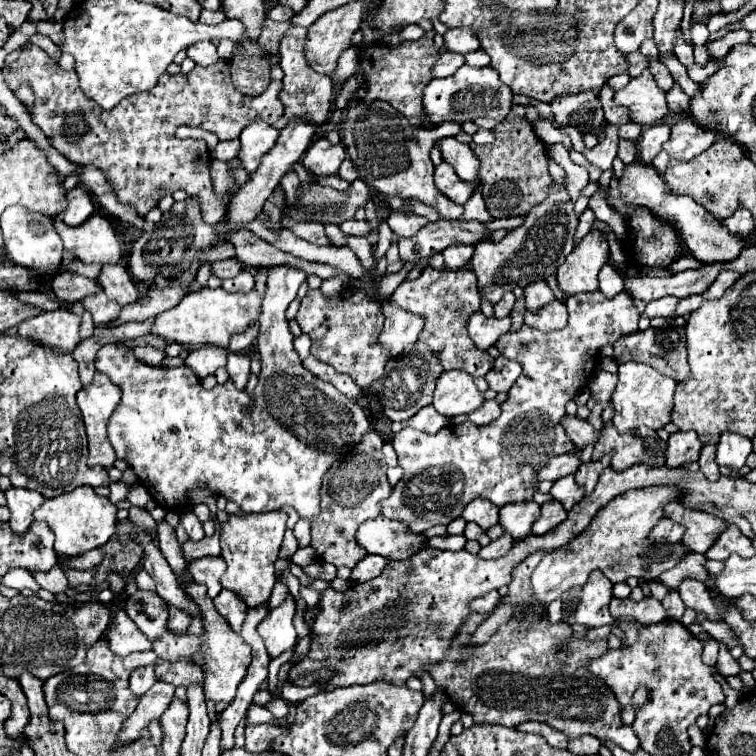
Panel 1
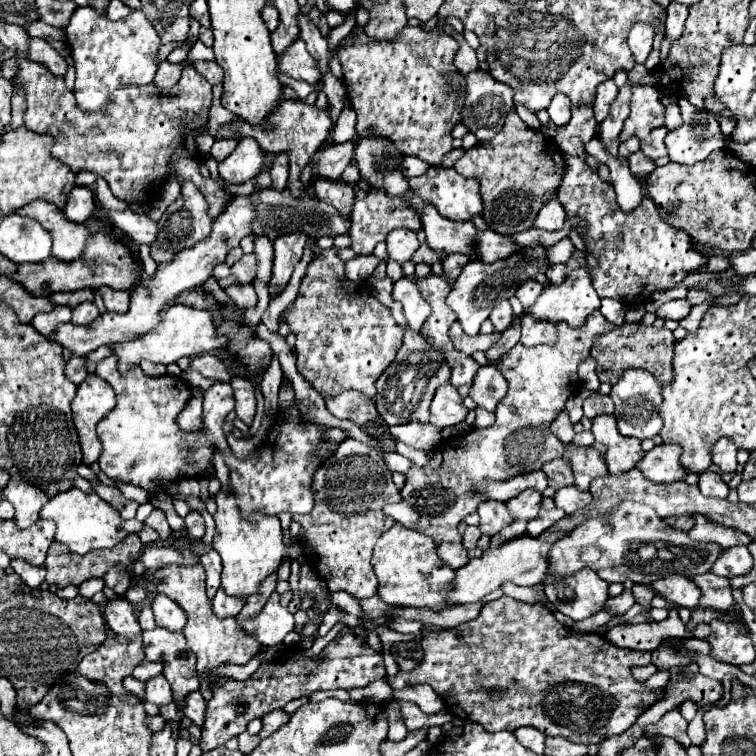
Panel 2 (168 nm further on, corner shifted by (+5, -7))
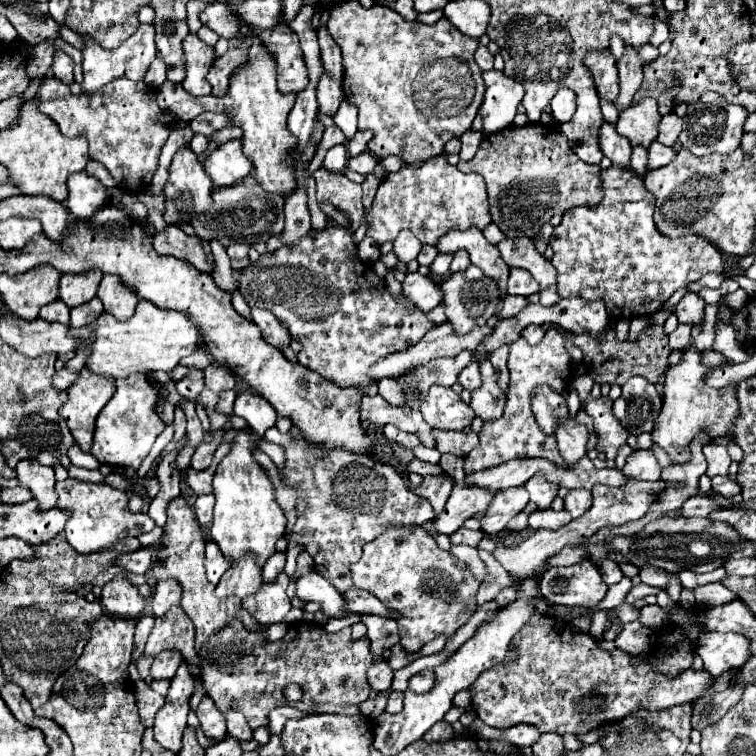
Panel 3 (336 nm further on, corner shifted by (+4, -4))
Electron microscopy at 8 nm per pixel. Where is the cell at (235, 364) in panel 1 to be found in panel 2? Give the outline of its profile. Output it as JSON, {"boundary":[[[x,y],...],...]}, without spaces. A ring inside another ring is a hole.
{"boundary":[[[232,378],[230,386],[234,388],[234,398],[236,398],[236,416],[246,424],[252,426],[252,418],[256,414],[256,388],[250,380],[246,378]]]}

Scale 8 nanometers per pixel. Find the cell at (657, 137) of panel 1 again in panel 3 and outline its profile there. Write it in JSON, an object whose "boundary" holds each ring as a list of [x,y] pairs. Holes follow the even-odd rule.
{"boundary":[[[669,113],[669,115],[661,117],[657,141],[663,143],[663,145],[667,145],[667,147],[673,147],[675,141],[677,141],[677,137],[679,137],[679,133],[681,133],[681,125],[683,125],[683,121],[675,113]]]}

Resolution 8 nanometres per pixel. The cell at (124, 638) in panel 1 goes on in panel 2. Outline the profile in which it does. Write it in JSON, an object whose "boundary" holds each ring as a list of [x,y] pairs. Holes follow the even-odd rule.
{"boundary":[[[116,598],[108,600],[104,606],[104,618],[108,628],[116,636],[136,636],[142,634],[142,628],[138,624],[134,606],[126,598]]]}

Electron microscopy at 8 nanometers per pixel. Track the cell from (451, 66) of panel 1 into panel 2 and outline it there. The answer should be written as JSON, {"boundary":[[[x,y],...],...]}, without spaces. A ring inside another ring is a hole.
{"boundary":[[[444,23],[443,29],[444,32],[452,36],[460,46],[460,52],[458,52],[458,56],[456,56],[456,60],[454,60],[454,66],[458,68],[458,72],[468,74],[468,72],[478,70],[478,58],[476,58],[476,52],[468,46],[463,34],[458,33],[447,23]]]}

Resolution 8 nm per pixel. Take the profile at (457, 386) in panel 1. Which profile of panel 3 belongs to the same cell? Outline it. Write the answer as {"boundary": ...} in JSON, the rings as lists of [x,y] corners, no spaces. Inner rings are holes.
{"boundary":[[[433,385],[429,389],[427,399],[421,403],[421,413],[425,419],[429,419],[431,427],[445,431],[461,431],[463,427],[471,425],[475,417],[473,409],[463,403],[463,399],[451,387],[443,385]]]}

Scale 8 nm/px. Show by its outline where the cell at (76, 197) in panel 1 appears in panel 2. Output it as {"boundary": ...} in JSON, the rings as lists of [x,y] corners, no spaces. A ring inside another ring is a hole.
{"boundary":[[[74,186],[68,194],[68,202],[64,206],[64,214],[72,222],[86,222],[94,212],[94,194],[88,186]]]}

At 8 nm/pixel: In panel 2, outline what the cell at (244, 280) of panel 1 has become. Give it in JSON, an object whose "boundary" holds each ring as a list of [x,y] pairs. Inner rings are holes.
{"boundary":[[[234,284],[234,286],[226,288],[226,294],[228,294],[242,310],[254,308],[256,302],[258,302],[258,296],[256,296],[252,284]]]}

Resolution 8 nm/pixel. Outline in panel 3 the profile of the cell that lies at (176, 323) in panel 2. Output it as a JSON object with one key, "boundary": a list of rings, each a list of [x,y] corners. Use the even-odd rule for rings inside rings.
{"boundary":[[[139,301],[137,311],[129,321],[117,321],[113,315],[101,315],[93,325],[73,329],[71,335],[83,339],[81,347],[89,345],[89,335],[95,331],[95,341],[91,343],[91,355],[87,367],[103,377],[125,379],[137,371],[171,371],[177,367],[179,359],[193,355],[199,349],[199,329],[193,325],[189,313],[169,311],[155,307],[151,301]]]}

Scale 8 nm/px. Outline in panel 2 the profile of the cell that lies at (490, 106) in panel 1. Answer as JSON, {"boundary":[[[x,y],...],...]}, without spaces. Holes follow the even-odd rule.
{"boundary":[[[476,70],[472,74],[466,76],[466,106],[464,106],[464,116],[462,116],[462,124],[472,126],[472,134],[484,142],[490,140],[492,136],[496,136],[502,126],[504,120],[508,116],[508,112],[514,106],[514,90],[498,80],[494,80],[488,72],[484,70]]]}

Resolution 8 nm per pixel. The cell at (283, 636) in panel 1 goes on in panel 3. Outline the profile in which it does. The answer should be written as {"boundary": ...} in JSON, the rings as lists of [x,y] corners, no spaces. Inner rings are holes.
{"boundary":[[[281,573],[273,585],[263,585],[255,595],[245,599],[243,609],[249,611],[249,615],[261,625],[283,623],[285,615],[291,609],[291,601],[285,595],[287,585],[289,585],[289,577]]]}

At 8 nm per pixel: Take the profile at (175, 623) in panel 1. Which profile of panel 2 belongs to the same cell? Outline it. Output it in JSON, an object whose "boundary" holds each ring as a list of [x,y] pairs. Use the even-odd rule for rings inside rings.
{"boundary":[[[156,594],[152,600],[152,610],[154,610],[154,618],[156,624],[162,628],[170,628],[172,632],[182,632],[184,624],[186,624],[186,616],[184,610],[170,600],[164,594]]]}

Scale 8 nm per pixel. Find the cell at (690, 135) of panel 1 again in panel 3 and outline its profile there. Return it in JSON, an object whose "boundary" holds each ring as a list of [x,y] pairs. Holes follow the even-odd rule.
{"boundary":[[[709,91],[699,101],[687,107],[687,113],[683,117],[683,131],[677,141],[683,149],[691,151],[697,157],[711,155],[711,153],[733,153],[741,143],[745,119],[747,113],[745,109],[741,109],[741,105],[731,105],[721,95]]]}

